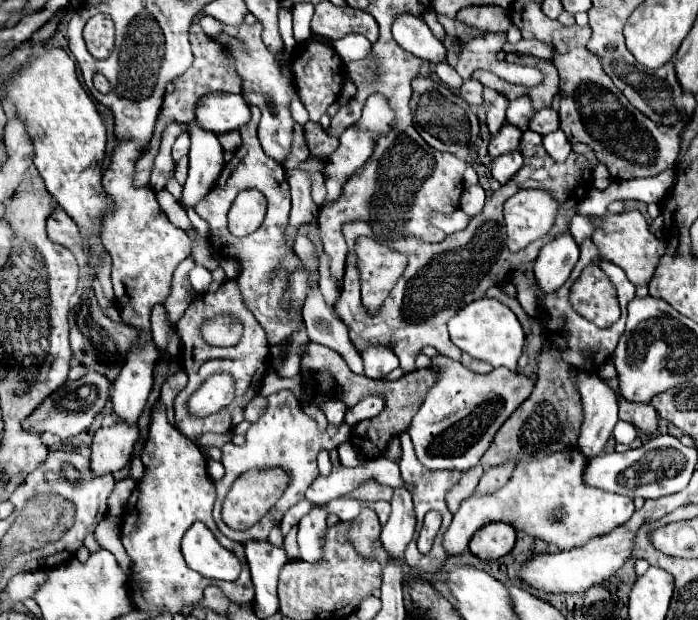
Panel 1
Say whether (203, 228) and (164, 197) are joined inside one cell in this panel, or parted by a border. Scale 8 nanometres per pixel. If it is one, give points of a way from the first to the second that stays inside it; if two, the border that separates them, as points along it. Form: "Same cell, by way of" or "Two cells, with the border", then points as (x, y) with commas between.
Two cells, with the border (185, 208), (186, 213), (194, 227), (195, 233)

